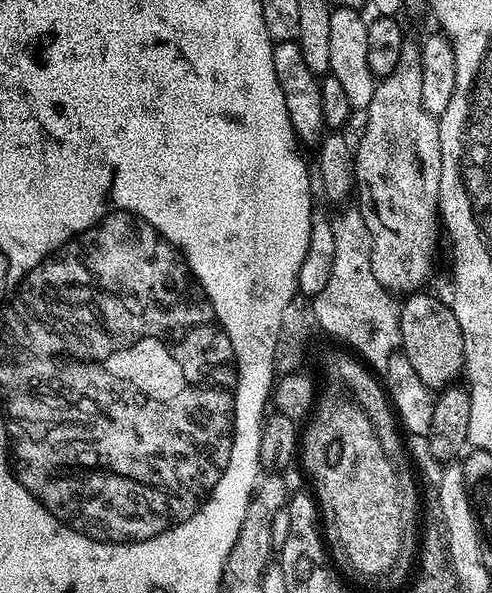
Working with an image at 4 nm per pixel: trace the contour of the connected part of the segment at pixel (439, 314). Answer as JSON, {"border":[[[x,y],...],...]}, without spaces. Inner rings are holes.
{"border":[[[412,292],[407,295],[405,302],[399,303],[400,308],[400,350],[406,360],[410,360],[411,367],[418,372],[422,384],[426,384],[433,392],[439,392],[446,386],[451,386],[461,377],[464,368],[464,341],[462,328],[454,316],[451,305],[432,294]]]}

